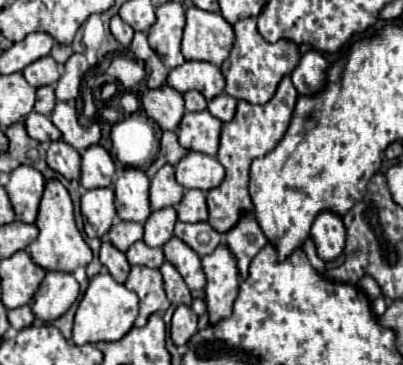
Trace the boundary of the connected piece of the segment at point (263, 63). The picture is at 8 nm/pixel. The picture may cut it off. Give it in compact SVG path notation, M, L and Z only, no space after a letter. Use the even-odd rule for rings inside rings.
M248 17L234 25L234 45L230 57L222 63L222 73L226 79L226 93L234 99L244 99L248 103L268 103L284 75L290 75L292 69L300 61L300 49L294 41L280 39L276 43L268 43L256 29L256 19Z

